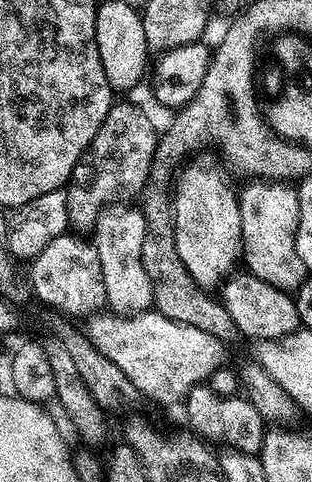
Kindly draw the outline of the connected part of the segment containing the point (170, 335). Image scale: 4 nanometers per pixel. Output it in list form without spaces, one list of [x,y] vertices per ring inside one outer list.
[[[101,312],[88,322],[93,347],[107,360],[119,364],[119,372],[131,380],[138,395],[146,394],[153,402],[180,403],[191,388],[208,383],[210,376],[226,365],[226,343],[222,339],[156,312],[128,316]]]

